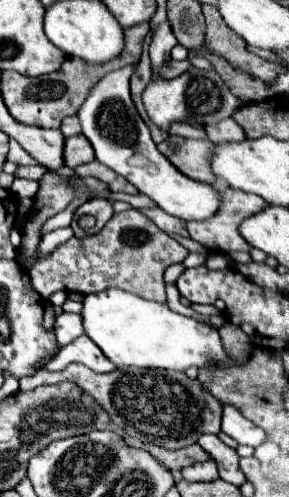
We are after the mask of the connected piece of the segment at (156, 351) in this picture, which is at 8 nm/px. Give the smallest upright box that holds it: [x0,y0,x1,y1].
[81,288,227,372]

